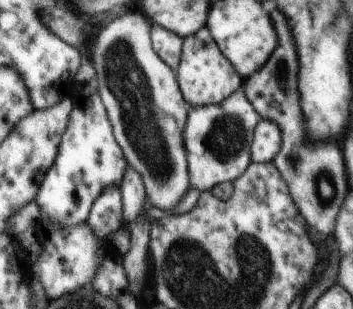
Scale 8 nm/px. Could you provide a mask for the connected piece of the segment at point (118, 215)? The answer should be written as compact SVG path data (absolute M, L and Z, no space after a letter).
M104 187L96 203L92 203L90 215L85 221L100 239L115 233L125 224L123 201L119 187Z

